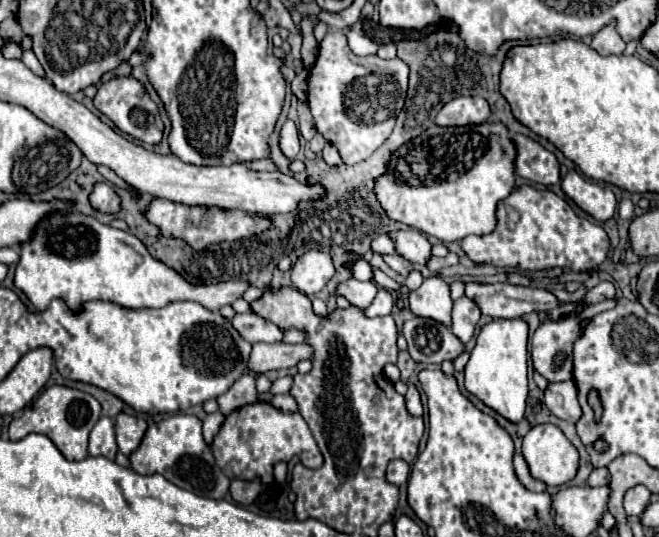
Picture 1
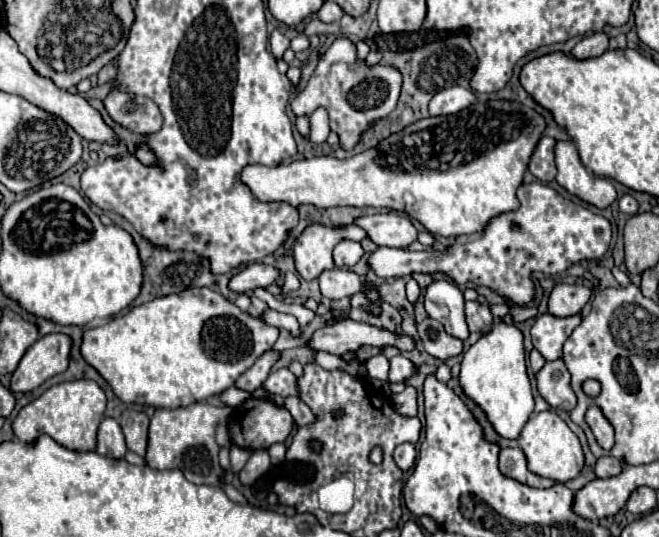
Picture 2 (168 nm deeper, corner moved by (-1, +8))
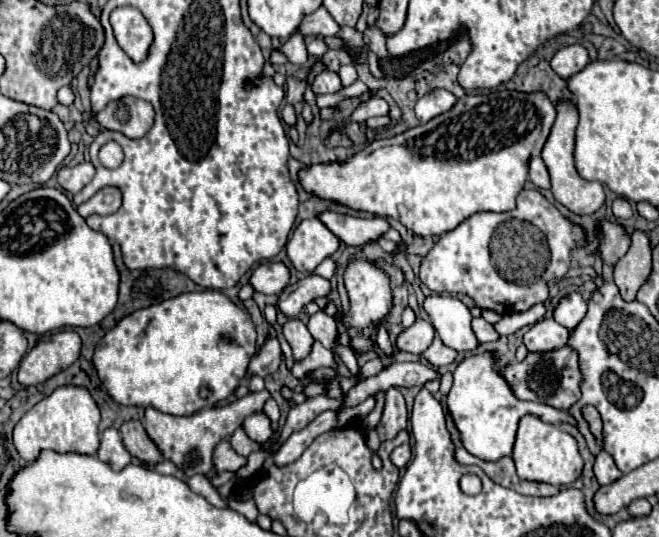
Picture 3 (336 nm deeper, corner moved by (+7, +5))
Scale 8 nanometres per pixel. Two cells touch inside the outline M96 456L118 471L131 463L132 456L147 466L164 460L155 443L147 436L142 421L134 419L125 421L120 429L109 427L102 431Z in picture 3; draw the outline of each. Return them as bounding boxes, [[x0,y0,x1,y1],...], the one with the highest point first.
[[119,419,164,466],[97,427,131,470]]

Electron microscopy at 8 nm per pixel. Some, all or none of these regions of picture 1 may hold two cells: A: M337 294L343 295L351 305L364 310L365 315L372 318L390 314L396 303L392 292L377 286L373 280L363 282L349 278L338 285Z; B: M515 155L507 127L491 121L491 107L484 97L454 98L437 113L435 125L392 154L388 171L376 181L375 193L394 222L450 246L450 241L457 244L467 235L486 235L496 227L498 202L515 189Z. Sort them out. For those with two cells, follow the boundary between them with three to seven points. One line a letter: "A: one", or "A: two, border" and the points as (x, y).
A: two, border (379, 287), (371, 303), (362, 309)
B: two, border (490, 120), (488, 119), (481, 124), (464, 126), (435, 125)

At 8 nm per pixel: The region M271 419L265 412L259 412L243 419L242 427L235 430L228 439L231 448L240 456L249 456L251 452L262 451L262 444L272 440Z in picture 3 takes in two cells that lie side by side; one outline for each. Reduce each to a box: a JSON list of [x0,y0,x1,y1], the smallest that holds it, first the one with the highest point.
[[242,412,274,445],[228,427,263,456]]

